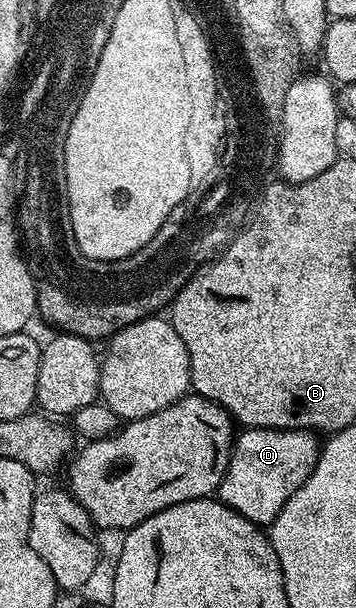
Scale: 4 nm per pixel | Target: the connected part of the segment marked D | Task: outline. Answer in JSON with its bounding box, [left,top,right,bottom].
[215,427,322,525]

